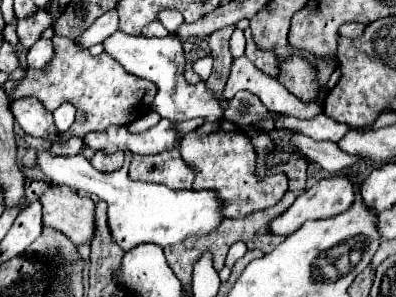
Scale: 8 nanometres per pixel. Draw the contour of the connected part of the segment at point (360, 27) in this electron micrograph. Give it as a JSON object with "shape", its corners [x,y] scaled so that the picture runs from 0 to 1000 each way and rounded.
{"shape":[[[871,77],[856,94],[861,121],[896,128],[917,111],[922,84],[912,77]]]}

